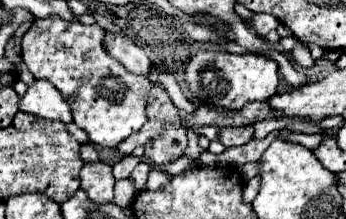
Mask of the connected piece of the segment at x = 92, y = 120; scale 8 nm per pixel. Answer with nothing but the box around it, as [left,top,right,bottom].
[22,16,152,148]

